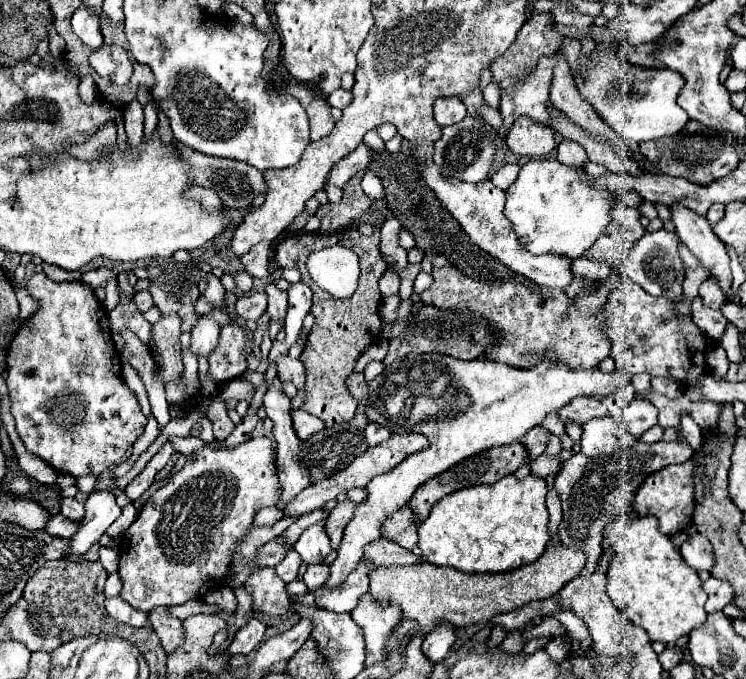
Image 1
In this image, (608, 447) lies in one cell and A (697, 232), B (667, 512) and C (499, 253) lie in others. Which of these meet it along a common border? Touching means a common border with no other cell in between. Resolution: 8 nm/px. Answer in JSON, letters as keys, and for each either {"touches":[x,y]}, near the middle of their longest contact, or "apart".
{"A":"apart","B":"apart","C":"apart"}

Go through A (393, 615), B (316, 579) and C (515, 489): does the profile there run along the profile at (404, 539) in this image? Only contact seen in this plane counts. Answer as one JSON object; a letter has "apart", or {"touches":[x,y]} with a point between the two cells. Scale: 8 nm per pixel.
{"A":"apart","B":"apart","C":{"touches":[417,533]}}

